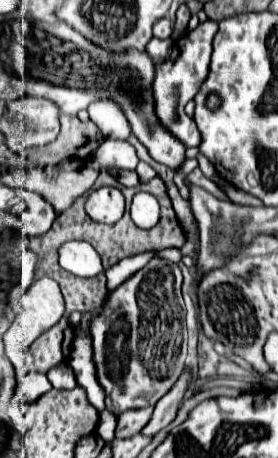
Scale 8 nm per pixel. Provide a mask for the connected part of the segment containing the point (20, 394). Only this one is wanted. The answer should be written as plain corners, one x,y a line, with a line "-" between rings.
28,373
26,377
18,379
16,399
20,403
34,403
34,401
38,401
38,397
48,393
50,389
52,389
52,385
44,373

